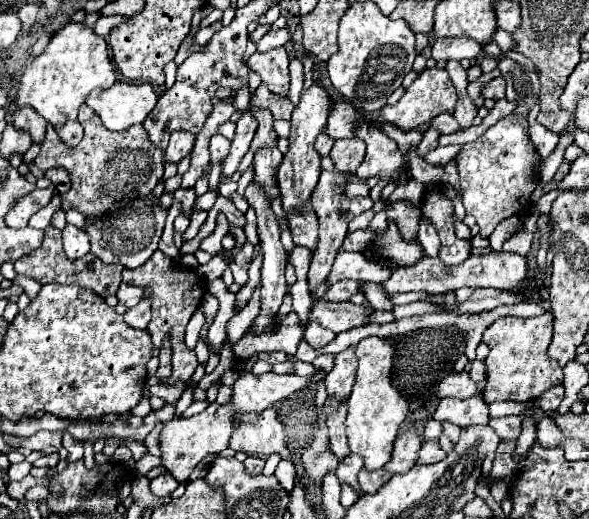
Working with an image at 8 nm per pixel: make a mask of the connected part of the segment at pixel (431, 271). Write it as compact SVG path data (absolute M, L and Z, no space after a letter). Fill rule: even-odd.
M487 252L481 256L469 256L463 264L457 266L445 266L439 258L421 258L413 266L403 266L393 270L391 280L383 284L383 288L389 294L397 292L429 292L429 294L445 294L449 290L459 290L463 286L471 288L501 288L509 290L513 286L507 284L521 284L527 276L527 260L521 258L519 254L509 254L509 252Z

